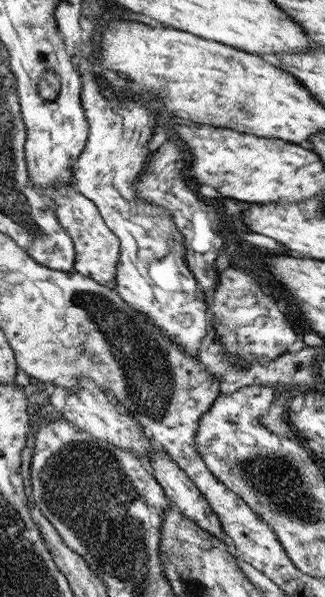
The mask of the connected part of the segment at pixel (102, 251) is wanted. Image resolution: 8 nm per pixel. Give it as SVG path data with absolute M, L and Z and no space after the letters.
M72 182L54 183L54 187L45 189L45 193L46 197L54 203L58 221L61 222L63 229L66 229L66 232L70 234L71 241L74 241L74 250L77 253L77 256L75 256L75 271L85 277L90 277L93 281L97 281L109 289L115 289L117 287L117 265L121 255L121 242L113 230L110 229L110 226L103 221L102 214L99 213L99 207L95 206L91 199L83 196L83 193L79 193Z

